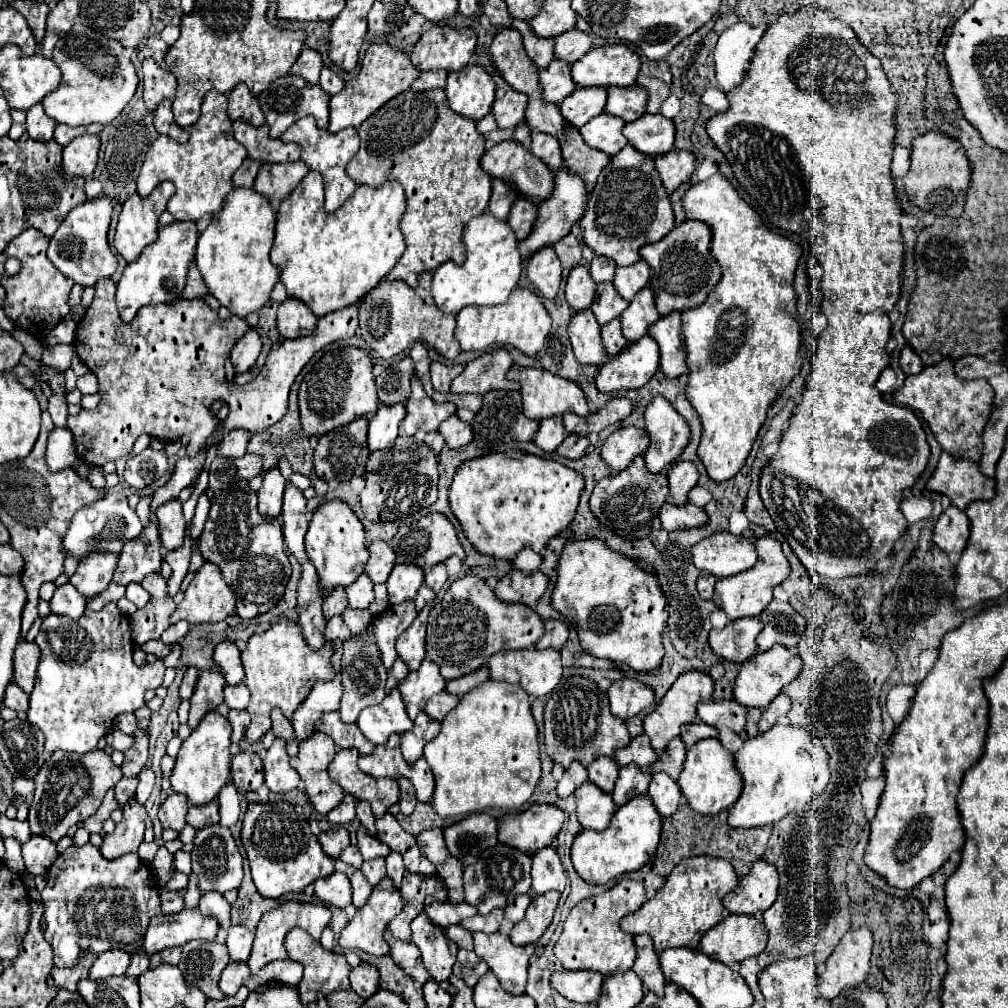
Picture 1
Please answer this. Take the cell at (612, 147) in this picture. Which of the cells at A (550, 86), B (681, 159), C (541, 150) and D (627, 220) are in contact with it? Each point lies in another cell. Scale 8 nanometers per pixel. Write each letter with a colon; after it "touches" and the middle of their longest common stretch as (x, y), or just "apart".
A: apart
B: apart
C: apart
D: touches (621, 150)

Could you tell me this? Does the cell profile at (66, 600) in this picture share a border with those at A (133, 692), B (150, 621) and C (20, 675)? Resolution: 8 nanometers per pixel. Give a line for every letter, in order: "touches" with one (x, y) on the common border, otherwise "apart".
A: touches (68, 615)
B: apart
C: apart

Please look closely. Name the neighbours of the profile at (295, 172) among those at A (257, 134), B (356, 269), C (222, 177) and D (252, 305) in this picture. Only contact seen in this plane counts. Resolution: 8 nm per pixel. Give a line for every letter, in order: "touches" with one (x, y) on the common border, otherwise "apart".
A: touches (280, 162)
B: touches (296, 186)
C: apart
D: touches (261, 195)

